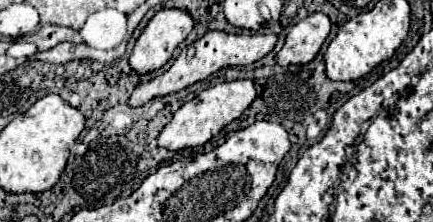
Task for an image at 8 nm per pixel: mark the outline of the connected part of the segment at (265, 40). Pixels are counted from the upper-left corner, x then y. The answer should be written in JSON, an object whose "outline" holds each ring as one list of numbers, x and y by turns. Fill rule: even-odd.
{"outline":[[207,32,205,36,201,36,199,40,195,40,193,44,185,46,181,50,181,54,177,56,177,60,171,64,171,68,145,82,145,84,139,84,131,98,129,98,129,106,137,108,137,106,143,106,145,102,157,98,157,96,167,96,167,94,175,94,179,90,185,90,187,86,199,82,199,80,205,80,207,76,219,72,221,68,227,68,227,66,247,66,247,64,253,64,257,60,261,60,263,56,267,56,277,44,277,36,275,34,251,34,251,36,245,36,245,34,227,34,227,32]]}

